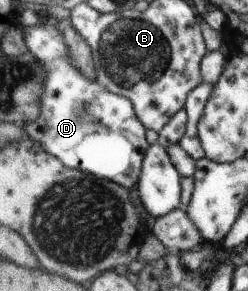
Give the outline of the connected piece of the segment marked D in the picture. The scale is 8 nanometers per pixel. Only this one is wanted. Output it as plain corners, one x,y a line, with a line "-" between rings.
56,25
25,27
23,38
46,72
44,96
40,98
42,112
38,120
23,126
24,137
38,142
68,168
118,183
132,192
149,147
144,125
138,120
132,102
92,82
72,64
68,46

